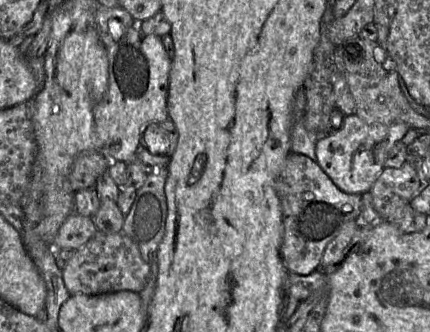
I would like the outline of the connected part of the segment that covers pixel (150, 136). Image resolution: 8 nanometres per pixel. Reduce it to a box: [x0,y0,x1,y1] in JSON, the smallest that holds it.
[140,118,178,157]

